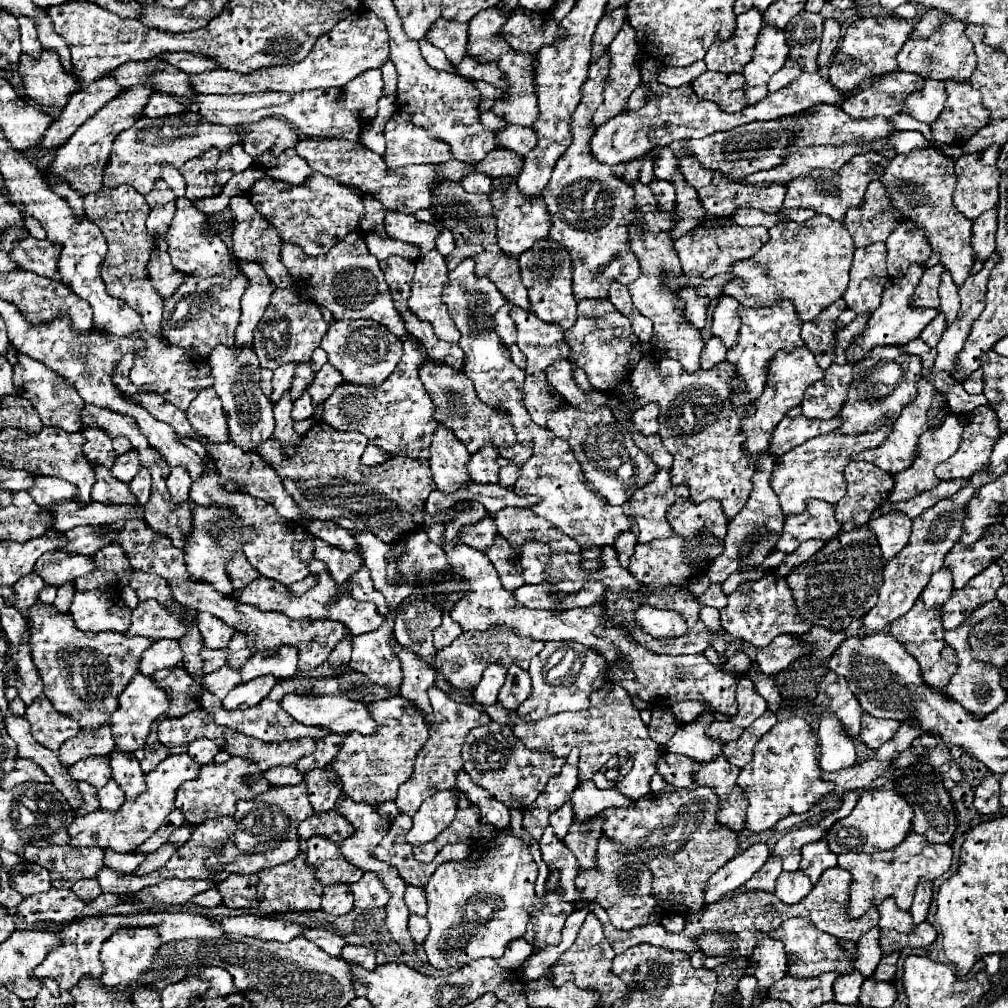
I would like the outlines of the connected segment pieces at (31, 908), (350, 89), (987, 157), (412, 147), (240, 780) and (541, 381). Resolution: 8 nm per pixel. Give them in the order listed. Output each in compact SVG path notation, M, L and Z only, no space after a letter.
M51 887L45 893L23 897L23 901L17 905L17 917L29 925L67 923L79 917L89 917L95 911L105 911L121 901L127 901L127 895L103 893L91 903L85 903L71 889Z
M369 69L363 75L357 75L347 87L343 87L347 109L353 111L361 125L367 125L377 115L377 101L383 95L383 79L379 69Z
M987 147L983 151L963 155L955 161L955 169L961 169L961 175L957 175L955 207L971 221L997 205L999 151L1001 147Z
M397 111L387 127L385 127L385 139L387 139L387 151L383 157L387 157L387 161L393 163L393 167L403 167L403 165L415 164L439 164L445 163L453 157L447 143L441 143L437 139L431 139L427 135L425 129L421 127L415 127L411 123L411 117L405 113L405 111Z
M231 757L225 763L209 763L203 765L199 775L193 781L181 783L175 799L175 807L183 811L185 821L199 825L207 819L215 819L219 815L233 815L235 803L239 799L253 799L255 795L267 791L271 785L263 777L263 771L257 767L257 763L241 757Z
M543 373L527 375L523 393L525 393L523 403L525 403L531 419L543 429L547 429L547 415L551 411L559 411L567 405L567 401L563 397L559 397L555 387L551 387L551 383L547 383L547 377Z

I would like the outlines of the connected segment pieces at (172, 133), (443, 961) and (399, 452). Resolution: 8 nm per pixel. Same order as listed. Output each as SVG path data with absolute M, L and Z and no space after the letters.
M179 113L179 115L161 117L161 119L141 117L133 127L117 135L111 149L111 159L105 165L103 185L105 187L131 185L141 195L147 195L153 189L155 181L161 179L161 165L169 163L179 169L185 161L199 157L211 147L225 151L239 141L241 141L241 135L237 133L235 127L211 125L197 113Z
M499 833L493 843L479 845L471 851L471 855L463 861L451 861L437 867L435 875L429 879L425 887L427 895L427 921L429 921L429 937L423 943L429 965L437 969L455 969L463 967L473 959L481 957L503 957L509 941L525 935L525 927L529 923L531 903L535 899L535 879L537 865L529 853L529 847L515 835Z
M413 335L403 339L403 359L381 385L359 387L343 383L337 387L323 405L323 421L339 431L359 431L367 435L371 445L385 449L391 457L429 457L431 437L439 423L433 417L435 405L419 379L419 367L425 355L417 349L417 343L419 339Z

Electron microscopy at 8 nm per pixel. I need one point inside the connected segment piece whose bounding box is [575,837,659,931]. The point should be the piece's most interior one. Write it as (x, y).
(617, 885)

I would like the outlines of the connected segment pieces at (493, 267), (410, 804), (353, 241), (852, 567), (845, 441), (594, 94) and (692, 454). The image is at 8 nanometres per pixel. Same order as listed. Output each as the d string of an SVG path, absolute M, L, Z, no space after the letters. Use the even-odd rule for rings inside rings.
M441 183L439 187L435 187L435 207L431 207L431 211L435 219L439 219L443 227L447 227L453 233L455 239L455 249L445 257L447 269L453 271L465 257L469 257L475 261L475 275L489 277L509 303L523 307L523 311L531 311L531 303L527 299L527 289L521 283L517 261L505 255L497 245L495 217L491 215L489 195L467 193L463 191L461 183Z
M437 687L429 689L429 699L431 699L431 707L435 713L435 727L429 727L429 739L423 745L421 753L417 755L415 761L415 773L411 777L409 783L399 787L399 795L395 799L397 807L401 813L413 817L415 811L421 807L421 803L435 795L435 791L441 789L453 789L455 787L455 779L457 773L463 767L463 759L461 759L461 747L465 743L465 737L471 729L489 723L489 715L479 711L475 705L467 705L467 703L451 703L451 697L447 697L443 691L439 691Z
M361 233L347 235L329 253L319 257L305 255L297 245L283 243L281 261L289 269L295 285L307 293L317 305L331 311L333 319L373 319L385 325L395 337L405 337L405 325L393 307L389 285L385 283L379 261L367 251L367 243Z
M867 525L853 527L831 539L821 551L817 551L807 563L795 567L787 577L787 585L797 603L799 617L827 631L845 631L855 619L861 619L875 607L879 587L883 585L885 559L881 557L879 543Z
M891 423L881 425L879 429L867 431L863 435L843 435L839 429L835 429L827 435L809 439L807 443L781 455L779 467L773 469L769 483L775 491L775 495L779 497L783 513L797 515L797 513L805 511L805 499L811 499L811 497L829 501L829 503L837 503L847 491L847 481L845 481L843 471L845 471L847 463L851 461L851 455L857 451L879 447L879 443L883 443L883 439L887 439L889 433L891 433Z
M605 51L595 63L589 65L587 81L583 83L583 97L577 109L573 111L571 121L571 137L573 143L559 157L553 175L543 189L543 201L547 203L551 231L549 237L567 247L573 261L573 295L577 301L581 299L605 299L609 293L609 285L613 281L621 285L629 285L639 277L639 263L635 253L631 251L631 237L627 227L631 223L641 221L641 211L635 203L635 191L625 185L619 177L613 175L611 167L603 167L603 163L591 159L589 141L595 133L591 119L595 109L603 103L603 83L607 79L611 55Z
M647 355L631 373L631 389L635 407L647 403L659 405L659 437L673 455L671 483L687 485L691 503L717 499L725 517L733 519L749 499L753 489L751 475L755 471L755 467L751 467L751 455L747 455L743 447L743 431L739 431L743 415L755 411L755 405L733 407L733 391L747 389L747 385L737 379L735 367L731 367L729 361L723 361L709 371L697 369L695 373L687 373L675 359L655 359Z

